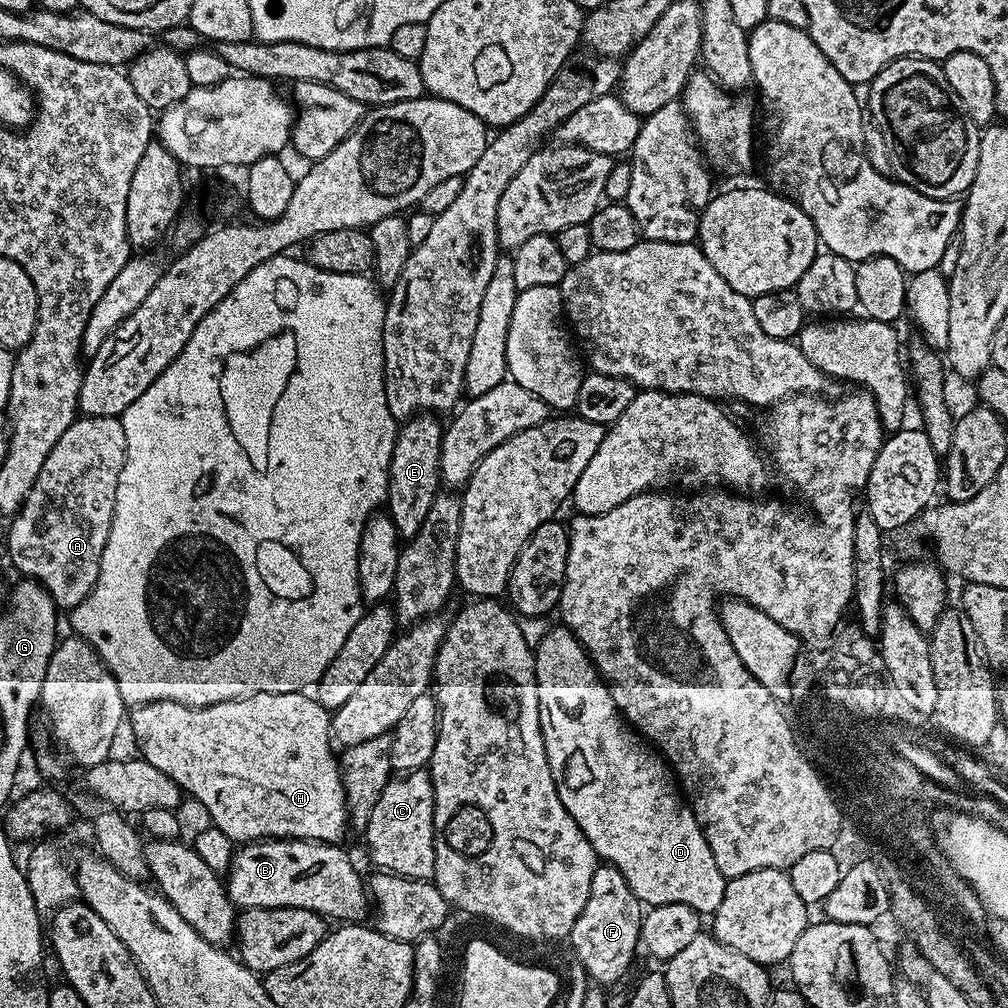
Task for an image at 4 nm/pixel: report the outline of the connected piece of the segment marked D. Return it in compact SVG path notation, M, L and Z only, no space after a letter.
M549 627L542 642L535 644L534 655L540 725L550 774L556 780L562 806L566 806L570 818L578 822L597 857L618 869L641 905L681 904L701 914L714 914L722 903L726 877L714 863L714 854L710 854L710 846L674 779L671 767L655 748L642 742L628 721L616 711L608 685L570 629Z

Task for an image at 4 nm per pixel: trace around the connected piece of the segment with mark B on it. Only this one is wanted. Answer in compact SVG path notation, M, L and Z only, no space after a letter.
M265 838L241 843L226 873L228 896L240 910L301 908L314 910L329 921L363 921L370 912L370 893L365 877L356 873L342 849L340 844L324 844L321 840Z

